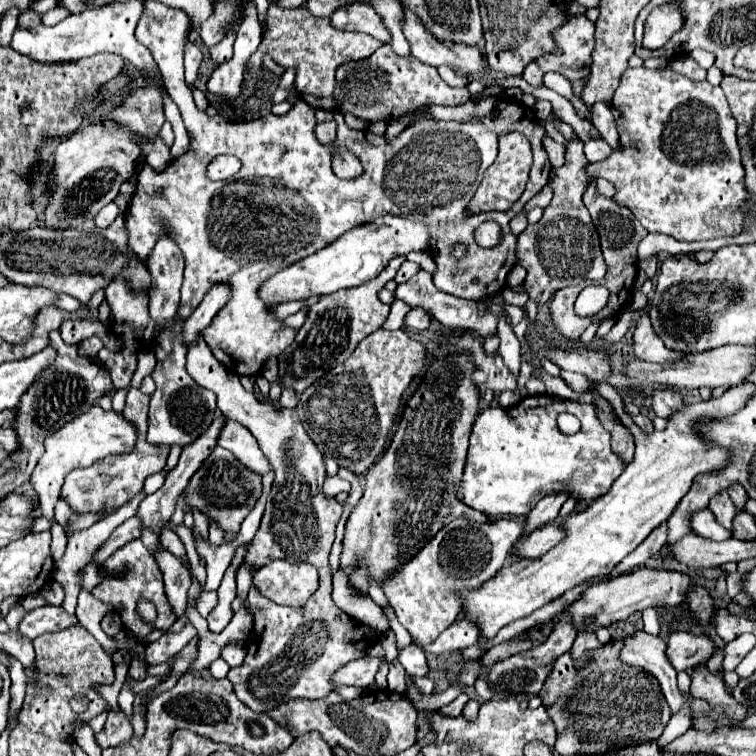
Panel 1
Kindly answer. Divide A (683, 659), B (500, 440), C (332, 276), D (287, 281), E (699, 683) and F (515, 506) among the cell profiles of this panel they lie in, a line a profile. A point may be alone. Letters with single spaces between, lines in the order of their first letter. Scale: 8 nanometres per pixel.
A
B F
C D
E

